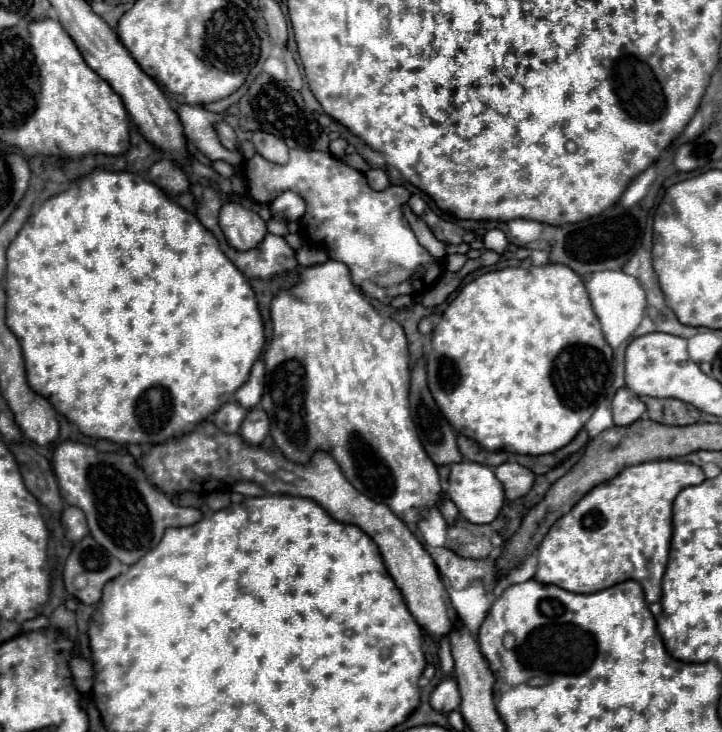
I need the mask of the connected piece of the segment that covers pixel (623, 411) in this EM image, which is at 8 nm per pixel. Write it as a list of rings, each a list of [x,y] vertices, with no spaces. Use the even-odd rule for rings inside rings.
[[[624,386],[616,392],[612,400],[612,412],[614,412],[614,424],[630,426],[638,418],[642,418],[642,414],[646,412],[646,404],[634,392],[630,392],[630,388]]]

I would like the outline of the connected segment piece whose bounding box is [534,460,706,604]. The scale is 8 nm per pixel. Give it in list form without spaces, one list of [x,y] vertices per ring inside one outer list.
[[[654,460],[624,468],[618,476],[614,476],[614,480],[592,488],[568,514],[552,524],[538,548],[534,580],[542,584],[554,584],[576,594],[592,594],[624,580],[636,580],[644,588],[646,602],[658,602],[662,596],[660,582],[666,570],[672,538],[672,502],[682,488],[702,484],[704,480],[706,476],[696,464],[682,460]]]

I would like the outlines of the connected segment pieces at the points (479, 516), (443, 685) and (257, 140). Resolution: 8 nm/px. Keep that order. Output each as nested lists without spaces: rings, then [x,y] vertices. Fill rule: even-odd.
[[[476,462],[454,464],[448,478],[448,490],[444,494],[456,504],[460,516],[472,524],[492,522],[498,516],[500,508],[504,506],[504,488],[500,480],[494,476],[494,472],[488,466],[476,464]]]
[[[444,678],[434,688],[434,692],[430,696],[430,706],[442,714],[450,714],[452,710],[456,710],[460,706],[460,692],[458,692],[454,678]]]
[[[254,132],[252,144],[254,144],[256,152],[260,156],[264,156],[266,160],[270,160],[274,164],[286,164],[288,146],[280,138],[276,138],[272,134],[266,134],[266,132]]]

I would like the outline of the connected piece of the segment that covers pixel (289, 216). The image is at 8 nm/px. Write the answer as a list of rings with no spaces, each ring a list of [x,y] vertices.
[[[284,192],[270,204],[270,216],[284,220],[284,222],[296,222],[304,214],[304,200],[296,192]]]

